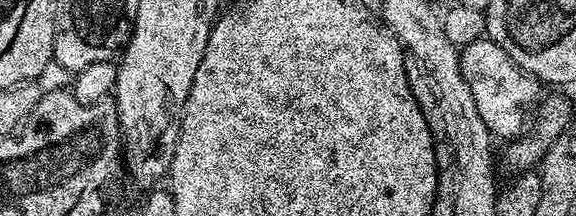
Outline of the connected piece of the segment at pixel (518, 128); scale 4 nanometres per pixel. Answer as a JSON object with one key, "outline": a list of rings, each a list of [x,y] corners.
{"outline":[[[483,36],[474,43],[461,47],[462,75],[468,80],[468,88],[472,88],[472,96],[476,100],[476,112],[480,112],[480,120],[489,128],[495,139],[514,140],[527,129],[526,109],[539,101],[540,83],[530,74],[525,74],[516,63],[489,36]]]}

